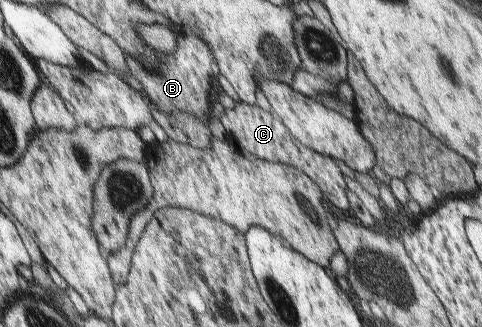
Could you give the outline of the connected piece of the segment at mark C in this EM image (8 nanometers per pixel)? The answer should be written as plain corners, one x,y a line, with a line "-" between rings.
236,101
233,109
226,109
225,113
219,117
224,129
229,135
235,137
235,141
246,149
249,153
265,161
282,163
300,169
307,177
313,179
315,185
325,193
325,197
331,201
338,212
349,209
349,199
347,199
347,185
341,175
339,165
321,153
317,153
301,142
280,118
260,108
247,103

